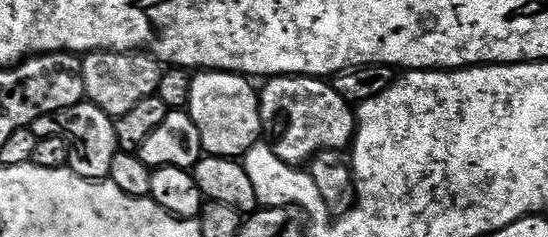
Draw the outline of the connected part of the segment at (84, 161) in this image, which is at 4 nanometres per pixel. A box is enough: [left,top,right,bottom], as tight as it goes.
[29,100,120,180]

